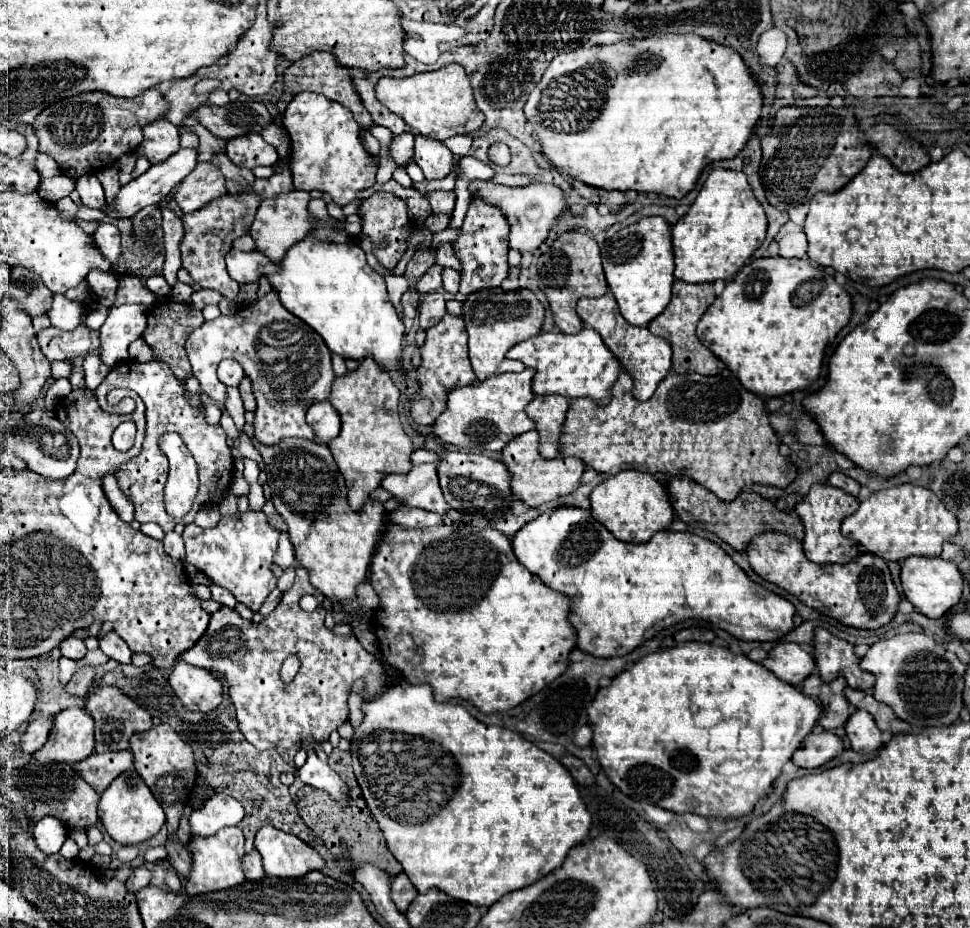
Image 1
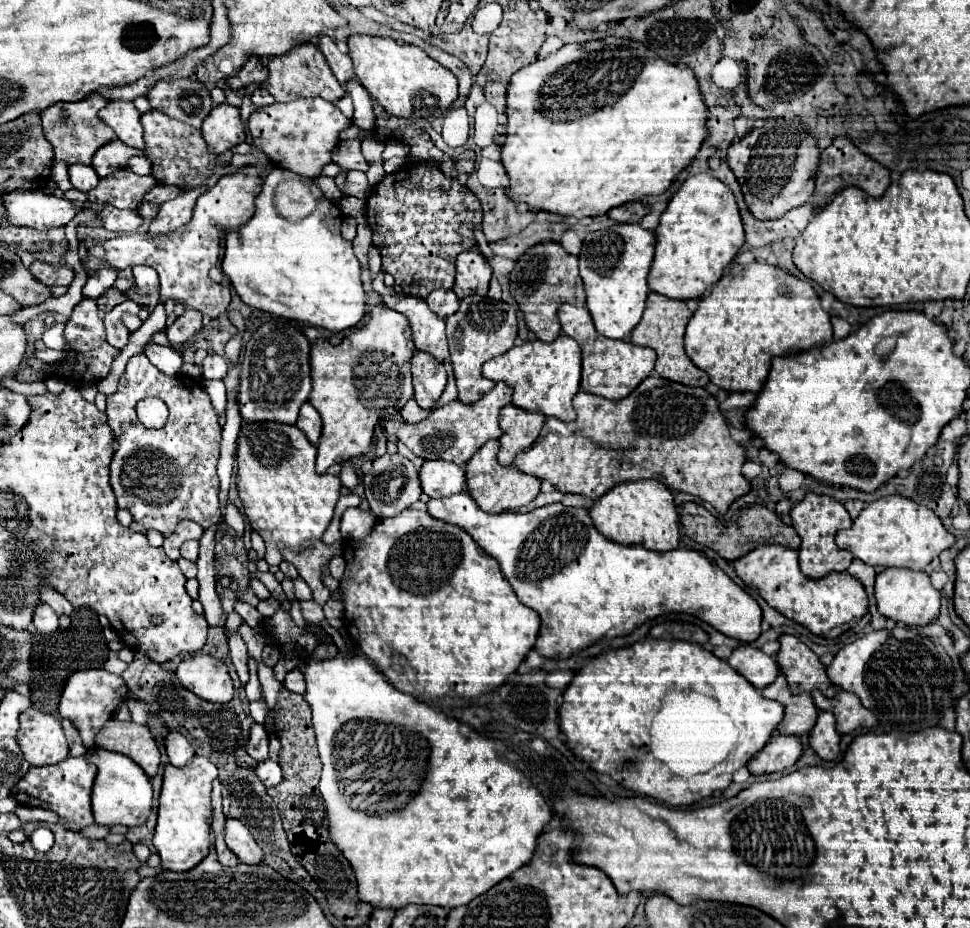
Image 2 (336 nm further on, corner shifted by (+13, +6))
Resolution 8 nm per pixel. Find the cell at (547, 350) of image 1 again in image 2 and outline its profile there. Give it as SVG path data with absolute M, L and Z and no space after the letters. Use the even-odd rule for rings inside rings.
M558 336L554 342L524 342L510 352L488 360L482 366L482 376L492 382L504 382L514 390L512 404L528 412L542 412L562 422L572 422L576 412L572 398L580 390L580 348L568 336Z

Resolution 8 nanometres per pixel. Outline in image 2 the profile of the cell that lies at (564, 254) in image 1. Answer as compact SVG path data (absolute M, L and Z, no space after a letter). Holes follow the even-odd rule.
M556 242L536 244L528 248L518 260L514 270L510 272L510 294L518 302L528 330L532 330L538 340L552 342L560 336L560 324L558 324L558 308L562 304L572 306L584 306L584 286L578 274L578 258L564 252L564 248Z

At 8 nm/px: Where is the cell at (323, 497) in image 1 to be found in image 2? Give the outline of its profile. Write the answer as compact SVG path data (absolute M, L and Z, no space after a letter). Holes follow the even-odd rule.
M242 422L242 430L238 434L238 448L236 448L236 462L238 462L238 478L236 488L242 502L244 516L250 520L252 530L256 530L266 542L266 562L270 566L278 566L282 562L280 550L276 548L278 542L294 548L304 550L308 540L320 540L330 520L334 516L334 506L340 496L340 464L334 464L326 474L318 474L314 470L316 460L316 446L310 444L304 432L294 424L280 424L280 422Z

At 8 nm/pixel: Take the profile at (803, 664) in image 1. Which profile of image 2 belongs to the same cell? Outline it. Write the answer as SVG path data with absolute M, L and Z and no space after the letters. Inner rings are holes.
M750 644L734 648L730 658L728 658L728 664L736 672L740 672L758 690L772 684L778 676L776 660Z

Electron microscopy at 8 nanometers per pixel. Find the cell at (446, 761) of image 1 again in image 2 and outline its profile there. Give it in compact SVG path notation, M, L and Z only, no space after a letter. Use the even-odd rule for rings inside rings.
M348 646L348 656L344 656L344 652L338 652L334 658L324 658L324 660L308 658L300 662L298 668L304 674L304 682L306 682L304 700L312 708L312 726L316 730L316 746L322 762L320 794L326 804L330 840L350 862L358 882L358 898L362 902L370 902L374 904L374 908L394 908L394 910L408 904L430 904L450 910L456 906L464 906L476 896L488 892L490 886L496 886L514 870L522 868L526 860L530 860L530 856L534 854L536 838L540 836L542 828L550 822L552 810L548 808L542 794L530 784L528 772L498 756L494 748L494 740L478 736L478 732L472 730L468 724L448 718L446 714L432 710L428 704L414 700L410 694L396 690L392 684L384 680L382 674L376 672L376 668L372 668L372 664L364 656L354 654L350 646Z

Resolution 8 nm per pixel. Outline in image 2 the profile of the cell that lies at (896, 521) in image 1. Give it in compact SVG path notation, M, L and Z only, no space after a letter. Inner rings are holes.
M884 496L870 502L860 516L854 520L848 532L836 534L836 546L848 550L854 558L870 566L898 566L910 570L924 570L932 558L940 556L942 550L954 544L954 536L942 526L938 516L930 508L916 504L904 496Z

